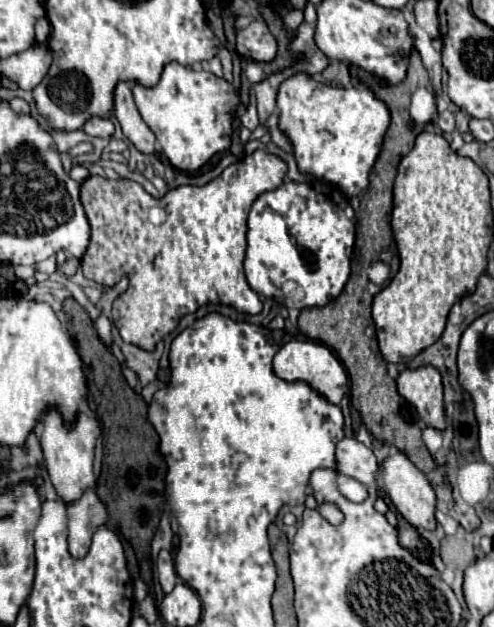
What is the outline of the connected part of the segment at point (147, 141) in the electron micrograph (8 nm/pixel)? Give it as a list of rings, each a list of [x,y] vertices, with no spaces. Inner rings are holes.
[[[120,82],[114,90],[114,116],[118,118],[124,136],[136,146],[138,152],[154,154],[156,136],[152,134],[152,130],[142,120],[138,108],[134,104],[132,90],[124,82]]]

